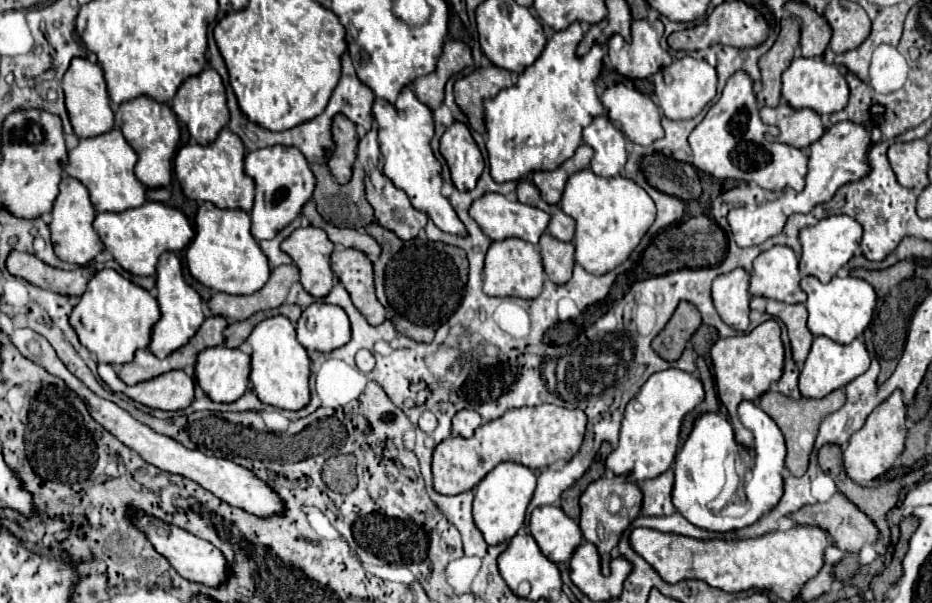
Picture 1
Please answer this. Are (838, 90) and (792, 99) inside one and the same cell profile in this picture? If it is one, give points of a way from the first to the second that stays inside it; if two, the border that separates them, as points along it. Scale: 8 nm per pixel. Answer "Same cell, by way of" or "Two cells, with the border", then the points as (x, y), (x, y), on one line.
Same cell, by way of (836, 96)

